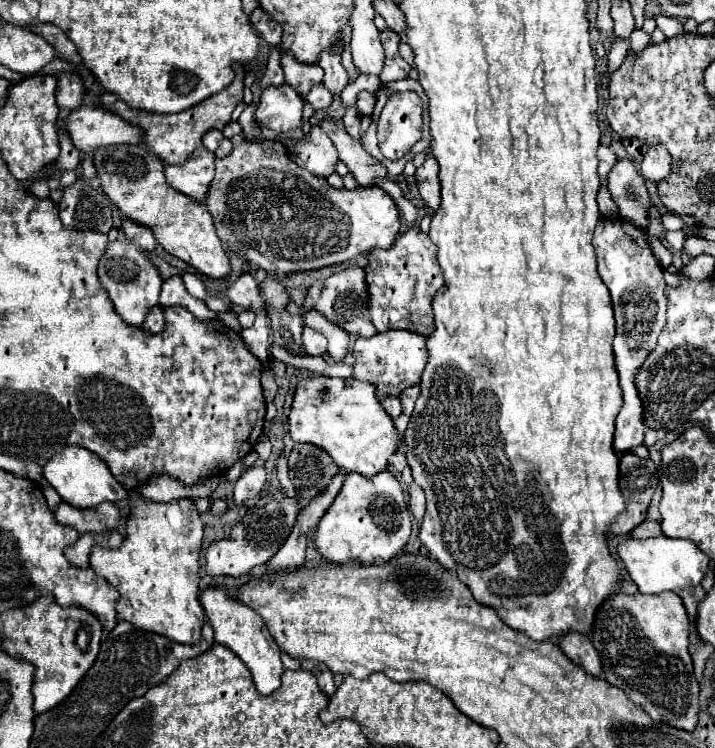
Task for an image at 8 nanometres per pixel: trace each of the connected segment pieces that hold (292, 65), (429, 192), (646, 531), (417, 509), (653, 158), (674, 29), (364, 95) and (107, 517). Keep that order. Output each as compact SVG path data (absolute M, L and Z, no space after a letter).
M282 52L282 70L284 70L284 82L290 84L298 94L304 98L312 86L322 82L322 68L318 64L310 66L304 62L298 62L294 56Z
M428 154L426 162L414 174L422 200L430 210L438 210L440 206L440 182L438 182L438 162L432 154Z
M646 518L638 528L632 530L632 538L656 538L660 534L662 534L660 524L656 520L650 520L650 518Z
M412 482L410 488L408 488L408 494L410 494L410 512L414 514L414 518L420 522L422 516L424 516L424 510L426 510L426 500L424 500L424 490Z
M652 146L652 148L648 148L648 152L644 154L644 160L640 164L642 176L646 180L660 182L662 178L666 178L670 174L670 162L672 162L672 158L664 146Z
M658 14L655 17L656 26L667 38L684 33L683 22L679 19Z
M360 92L360 94L358 94L356 108L360 110L360 114L370 116L370 114L372 114L372 110L374 110L374 96L372 96L370 92Z
M60 502L52 510L52 514L54 518L58 518L58 522L78 530L80 534L106 532L112 528L120 528L124 524L120 510L110 502L102 502L102 506L94 506L94 510L74 510L74 506L66 506L66 502Z

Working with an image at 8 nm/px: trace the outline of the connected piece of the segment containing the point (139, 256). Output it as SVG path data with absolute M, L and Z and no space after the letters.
M128 240L110 242L98 264L98 280L108 292L116 314L130 326L142 326L150 308L158 306L162 278L148 256Z

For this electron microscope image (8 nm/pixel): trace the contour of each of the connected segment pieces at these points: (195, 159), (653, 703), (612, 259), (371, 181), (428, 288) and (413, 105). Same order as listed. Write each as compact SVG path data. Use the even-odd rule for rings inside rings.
M198 146L184 164L164 166L166 180L178 192L198 202L204 202L208 194L208 186L214 178L214 158L216 156L212 152L208 152L204 146Z
M612 594L594 616L590 640L600 654L602 678L626 692L654 722L692 732L698 722L698 682L688 652L690 620L678 594Z
M622 218L600 220L592 244L596 248L598 274L608 286L614 304L614 318L616 318L614 354L616 354L616 370L620 376L620 388L624 400L620 414L616 416L614 450L618 454L624 454L630 448L640 446L646 432L646 424L642 420L642 402L638 398L634 374L638 366L642 366L650 350L656 346L656 340L666 324L666 304L668 304L664 294L666 282L664 282L662 268L646 242L646 232L636 228L634 224Z
M326 118L320 122L320 128L330 136L340 154L340 160L348 166L350 174L360 186L374 186L376 178L386 178L386 168L376 158L372 158L362 148L360 140L352 138L340 124Z
M412 226L396 240L390 250L370 252L364 270L366 284L370 290L368 312L378 332L400 328L416 332L424 338L434 332L432 298L436 290L444 286L444 274L438 266L438 250L434 248L434 242L430 242L428 234L420 232L418 226Z
M416 92L390 94L380 112L378 142L388 160L400 160L422 138L422 100Z

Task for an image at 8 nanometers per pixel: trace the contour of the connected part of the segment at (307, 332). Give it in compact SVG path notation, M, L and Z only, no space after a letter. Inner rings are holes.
M304 326L302 344L304 344L306 354L310 354L310 356L322 356L326 352L326 338L308 326Z

